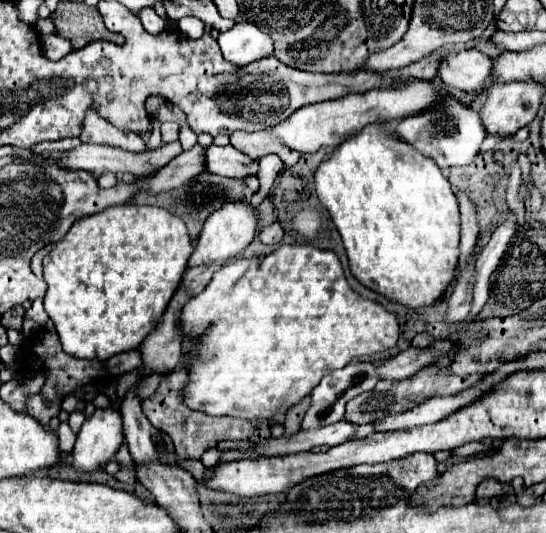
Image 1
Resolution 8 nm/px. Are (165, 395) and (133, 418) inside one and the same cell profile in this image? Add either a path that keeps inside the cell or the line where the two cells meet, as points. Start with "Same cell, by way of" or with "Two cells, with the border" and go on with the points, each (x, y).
Two cells, with the border (141, 401), (141, 409), (144, 416), (150, 421), (152, 426), (170, 436), (175, 442), (177, 454)

